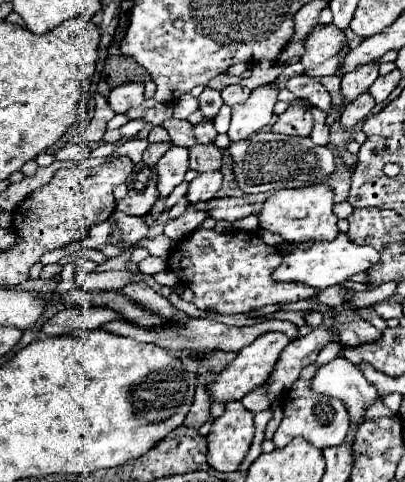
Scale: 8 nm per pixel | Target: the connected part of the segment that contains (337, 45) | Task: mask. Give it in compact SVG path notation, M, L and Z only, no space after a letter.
M317 24L311 36L307 36L305 54L301 56L301 64L305 68L323 64L331 56L335 56L343 48L345 42L347 42L345 32L339 30L335 24Z

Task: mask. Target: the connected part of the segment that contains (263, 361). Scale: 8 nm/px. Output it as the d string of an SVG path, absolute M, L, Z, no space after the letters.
M265 332L259 338L255 338L253 344L239 350L235 360L217 376L215 382L209 384L209 392L215 402L229 402L229 400L241 400L247 392L255 390L263 380L267 380L267 372L275 366L275 360L279 358L279 352L289 344L291 340L281 332Z

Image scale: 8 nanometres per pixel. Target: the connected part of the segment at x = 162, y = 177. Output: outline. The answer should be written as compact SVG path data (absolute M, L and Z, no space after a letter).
M171 146L157 162L159 172L159 202L155 204L155 210L151 208L153 218L157 218L163 212L163 200L171 194L171 190L183 182L185 172L189 170L189 150L185 146Z

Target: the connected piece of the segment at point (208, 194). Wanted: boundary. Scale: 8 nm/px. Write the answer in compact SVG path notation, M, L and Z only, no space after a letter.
M219 170L215 172L201 172L193 178L193 182L189 184L189 202L191 204L199 204L199 202L205 202L209 198L215 198L217 190L221 188L221 182L223 182L223 174Z

